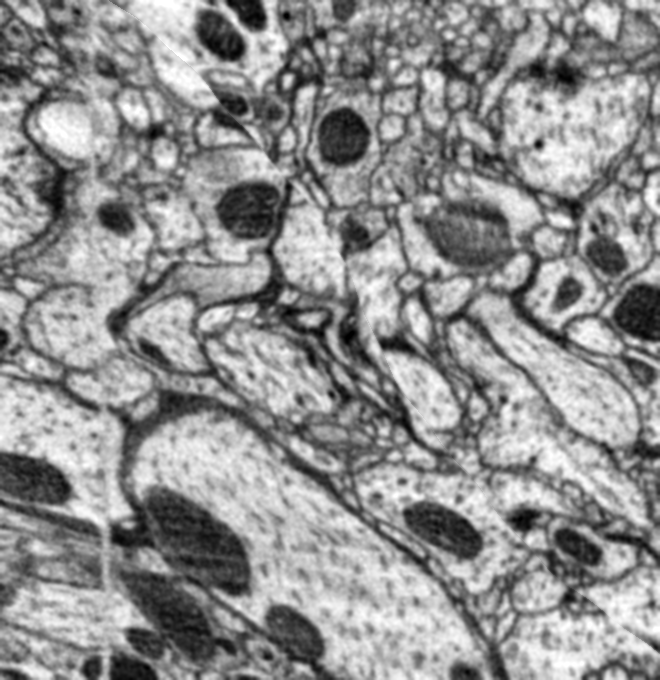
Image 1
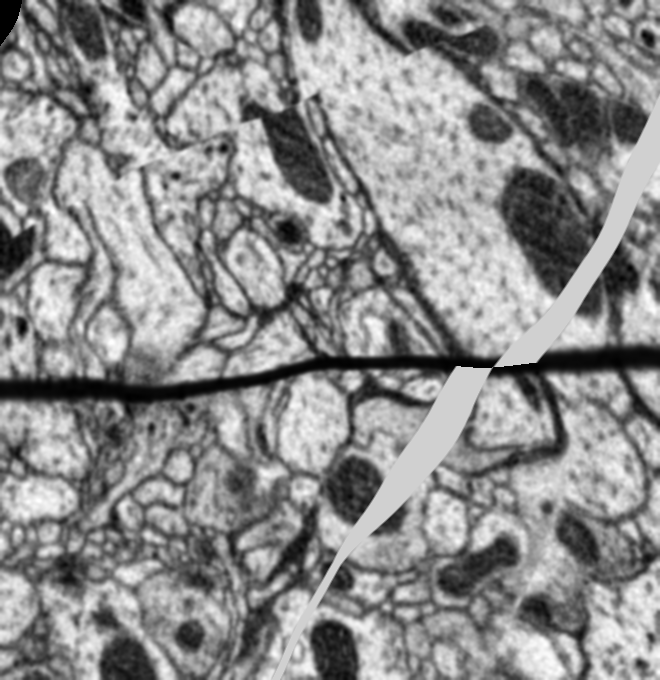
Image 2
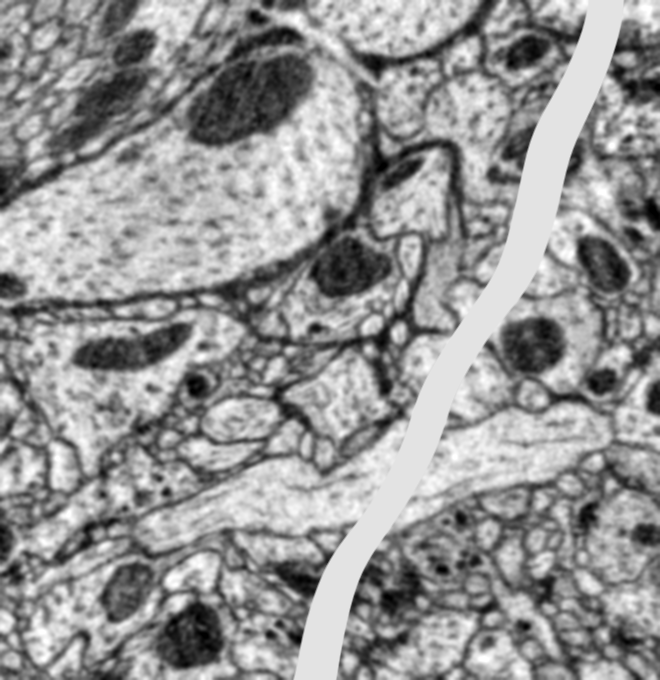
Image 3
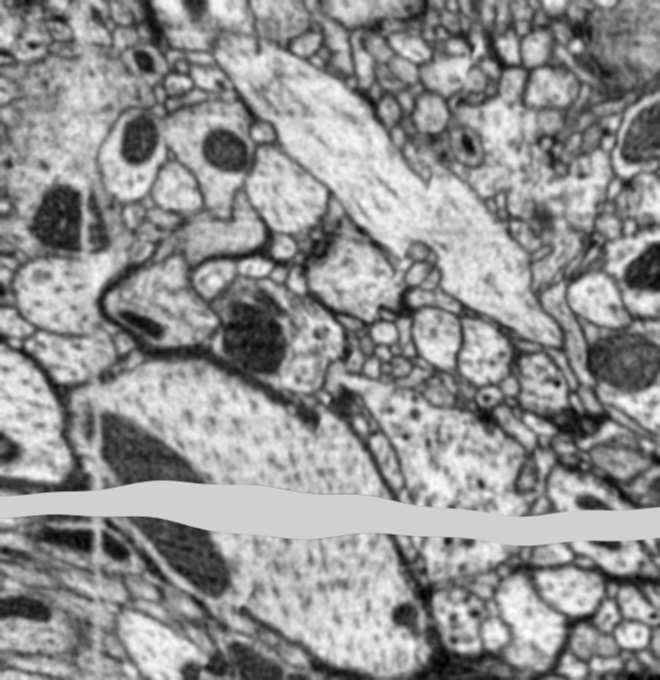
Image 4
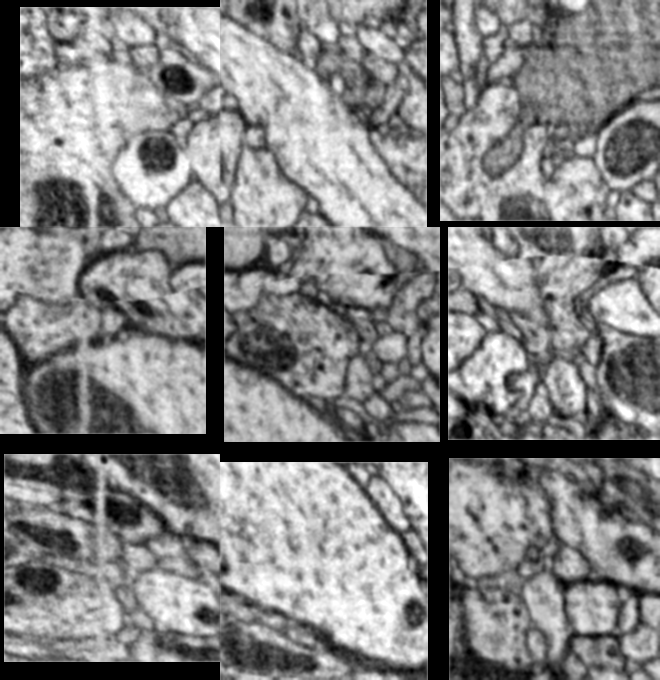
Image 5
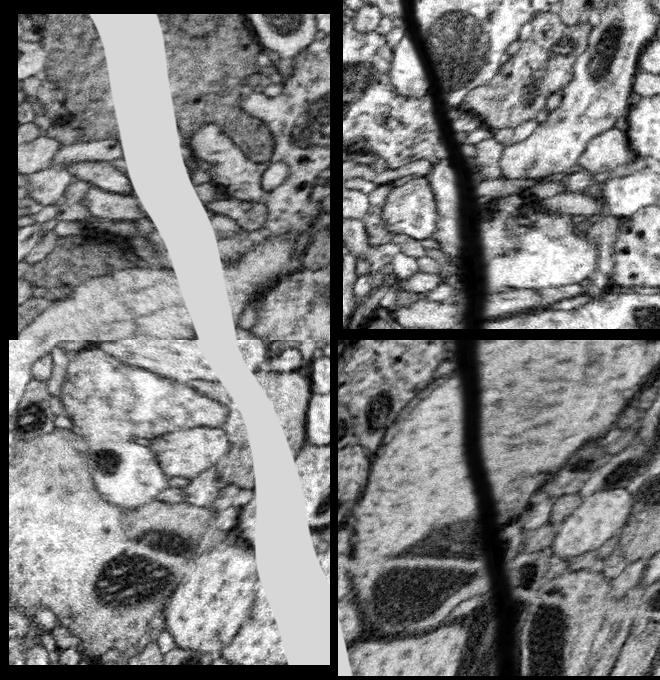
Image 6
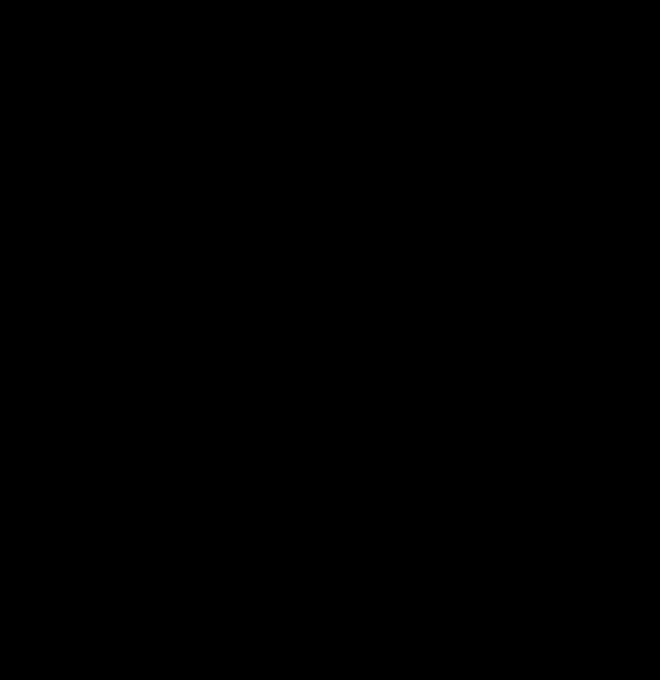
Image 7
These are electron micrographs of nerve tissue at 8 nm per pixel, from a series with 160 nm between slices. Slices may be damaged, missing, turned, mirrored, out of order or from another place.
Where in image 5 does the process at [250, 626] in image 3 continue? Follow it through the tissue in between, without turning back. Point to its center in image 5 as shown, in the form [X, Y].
[637, 214]

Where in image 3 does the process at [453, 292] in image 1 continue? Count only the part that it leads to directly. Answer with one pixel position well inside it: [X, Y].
[282, 441]

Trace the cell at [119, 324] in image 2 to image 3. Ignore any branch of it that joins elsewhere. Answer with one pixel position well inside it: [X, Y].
[264, 549]

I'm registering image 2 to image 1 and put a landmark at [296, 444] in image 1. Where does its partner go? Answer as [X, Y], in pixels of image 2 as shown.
[399, 272]

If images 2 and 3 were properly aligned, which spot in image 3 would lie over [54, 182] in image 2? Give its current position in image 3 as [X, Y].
[131, 570]

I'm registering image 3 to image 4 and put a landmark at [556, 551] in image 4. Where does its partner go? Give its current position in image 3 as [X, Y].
[24, 428]

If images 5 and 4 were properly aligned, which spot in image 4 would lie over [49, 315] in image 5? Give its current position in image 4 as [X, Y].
[58, 337]

